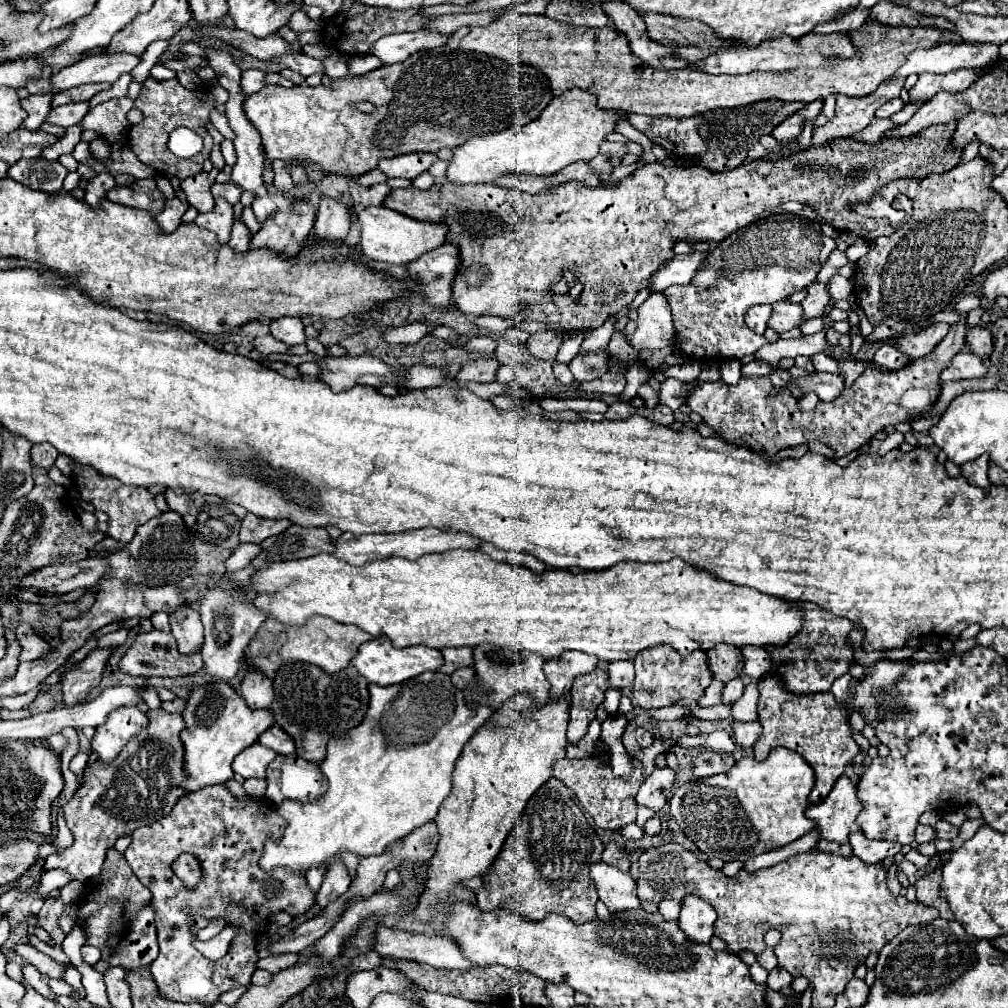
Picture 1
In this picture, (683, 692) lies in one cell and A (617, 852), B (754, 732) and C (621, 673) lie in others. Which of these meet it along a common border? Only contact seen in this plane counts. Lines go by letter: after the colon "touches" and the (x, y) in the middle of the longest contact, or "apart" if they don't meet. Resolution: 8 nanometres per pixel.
A: apart
B: apart
C: touches (634, 672)

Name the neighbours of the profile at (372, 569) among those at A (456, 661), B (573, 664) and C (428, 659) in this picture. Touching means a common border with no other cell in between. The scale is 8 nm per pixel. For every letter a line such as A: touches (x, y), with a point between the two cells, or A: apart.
A: touches (457, 646)
B: touches (578, 651)
C: touches (405, 646)

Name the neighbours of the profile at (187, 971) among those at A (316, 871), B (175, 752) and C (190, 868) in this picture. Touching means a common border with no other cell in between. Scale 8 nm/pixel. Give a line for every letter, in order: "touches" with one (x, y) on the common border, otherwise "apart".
A: touches (308, 884)
B: touches (161, 817)
C: touches (180, 878)

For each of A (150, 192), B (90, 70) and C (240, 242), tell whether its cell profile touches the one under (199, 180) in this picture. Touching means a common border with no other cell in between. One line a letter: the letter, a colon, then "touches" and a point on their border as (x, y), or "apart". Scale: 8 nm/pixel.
A: apart
B: apart
C: apart

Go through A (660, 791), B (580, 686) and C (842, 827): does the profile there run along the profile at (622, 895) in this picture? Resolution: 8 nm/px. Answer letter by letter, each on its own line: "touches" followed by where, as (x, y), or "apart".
A: apart
B: apart
C: apart

